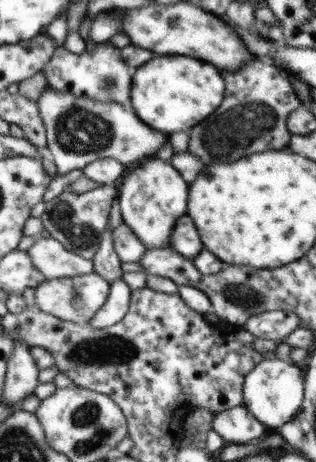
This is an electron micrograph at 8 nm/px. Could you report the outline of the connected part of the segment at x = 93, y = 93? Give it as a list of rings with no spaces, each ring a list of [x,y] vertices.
[[[79,32],[68,33],[64,47],[57,47],[46,67],[42,70],[48,80],[47,88],[57,92],[71,93],[76,97],[87,97],[96,101],[121,103],[131,107],[131,85],[134,68],[120,57],[120,49],[112,45],[98,44],[97,49],[88,53],[86,41]]]

